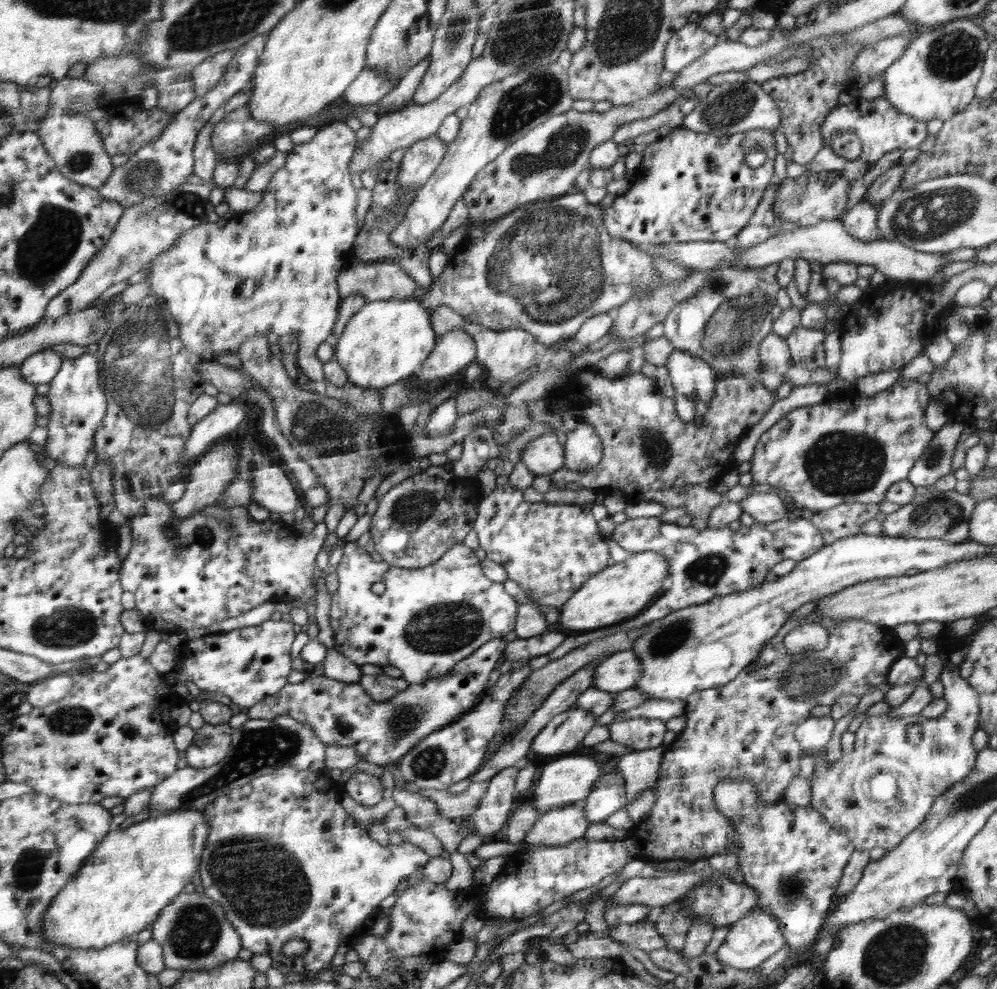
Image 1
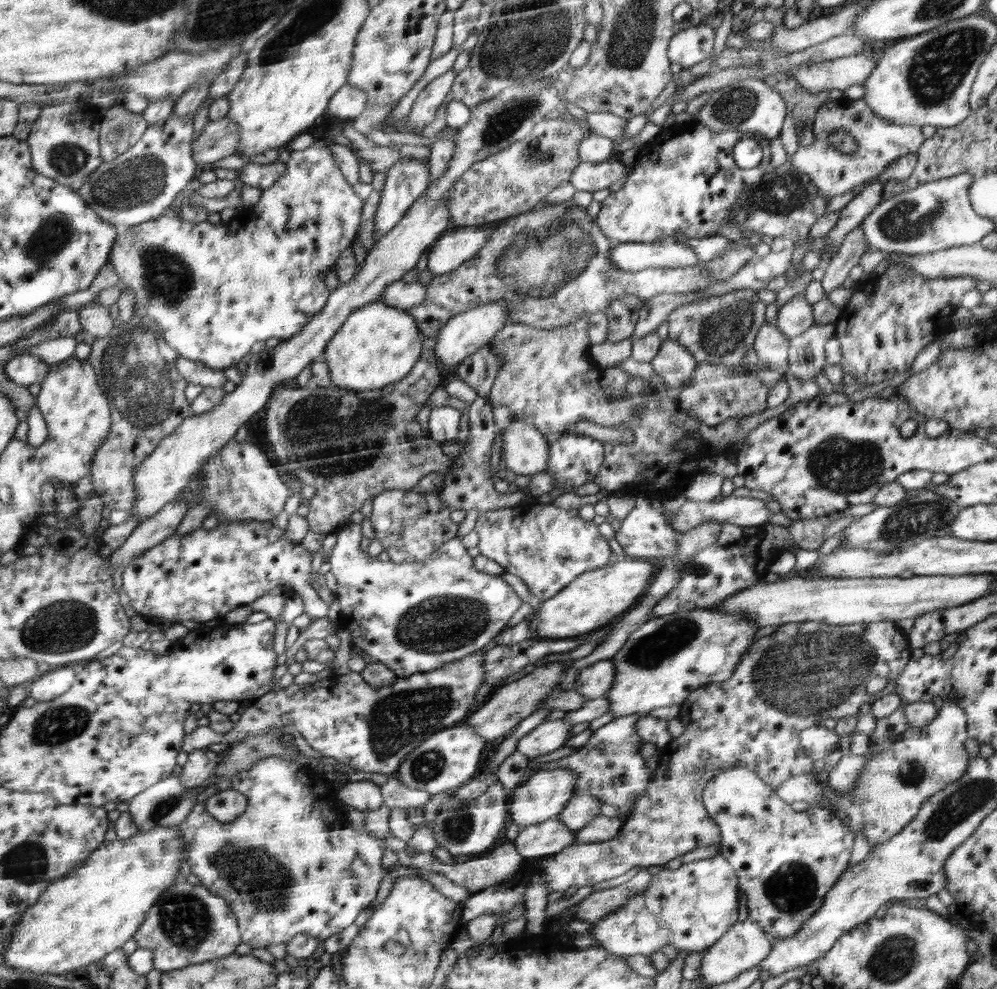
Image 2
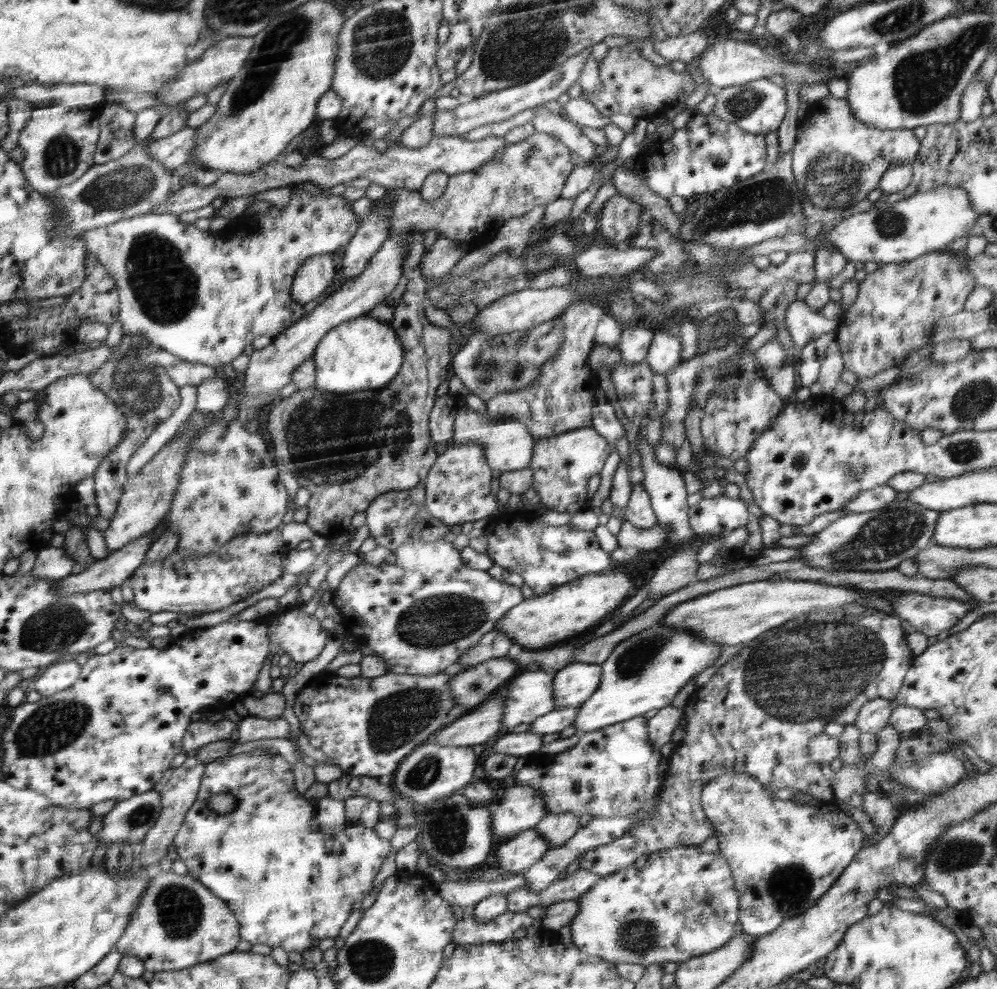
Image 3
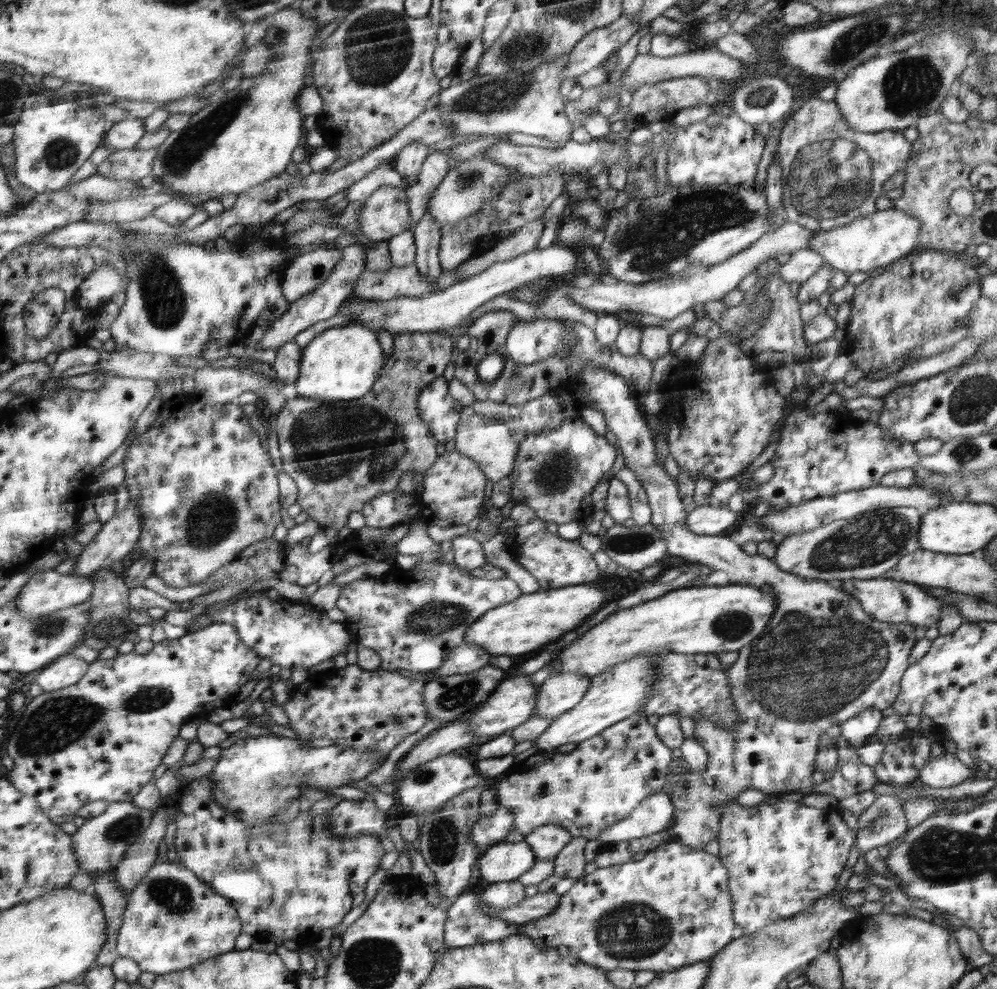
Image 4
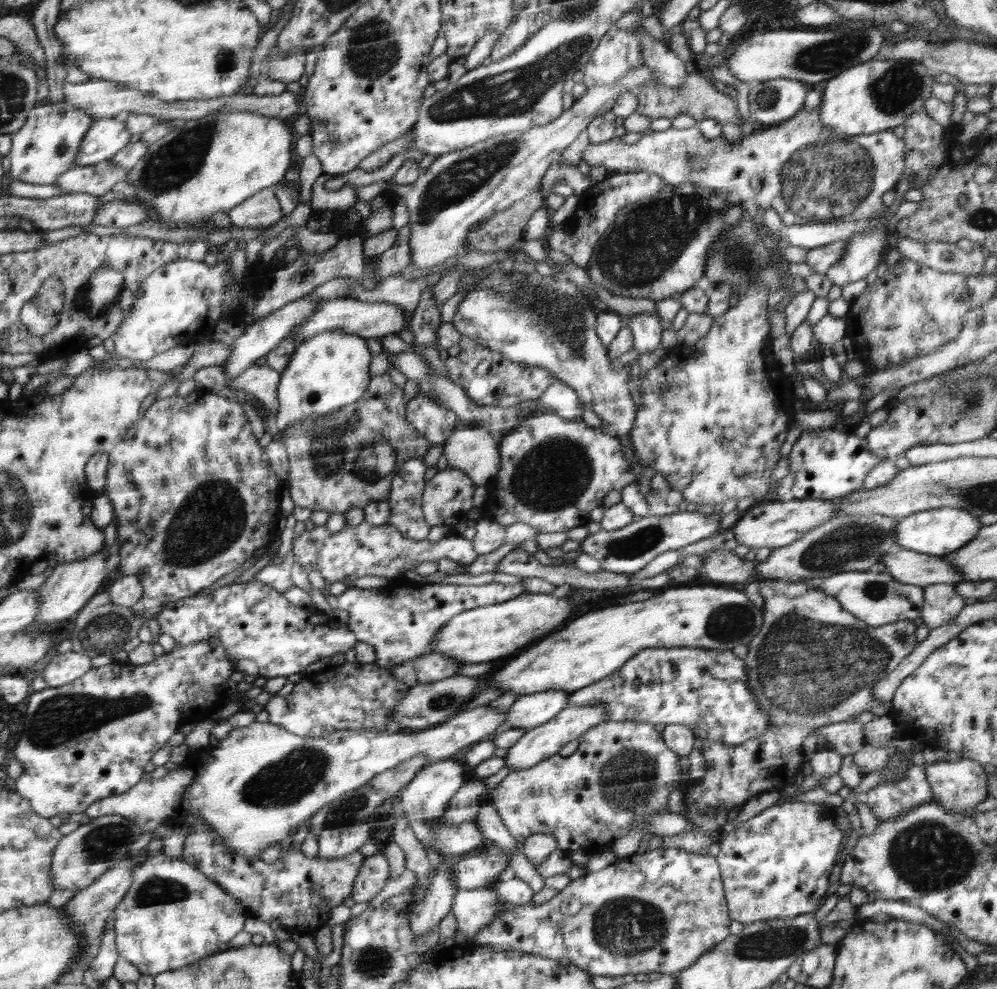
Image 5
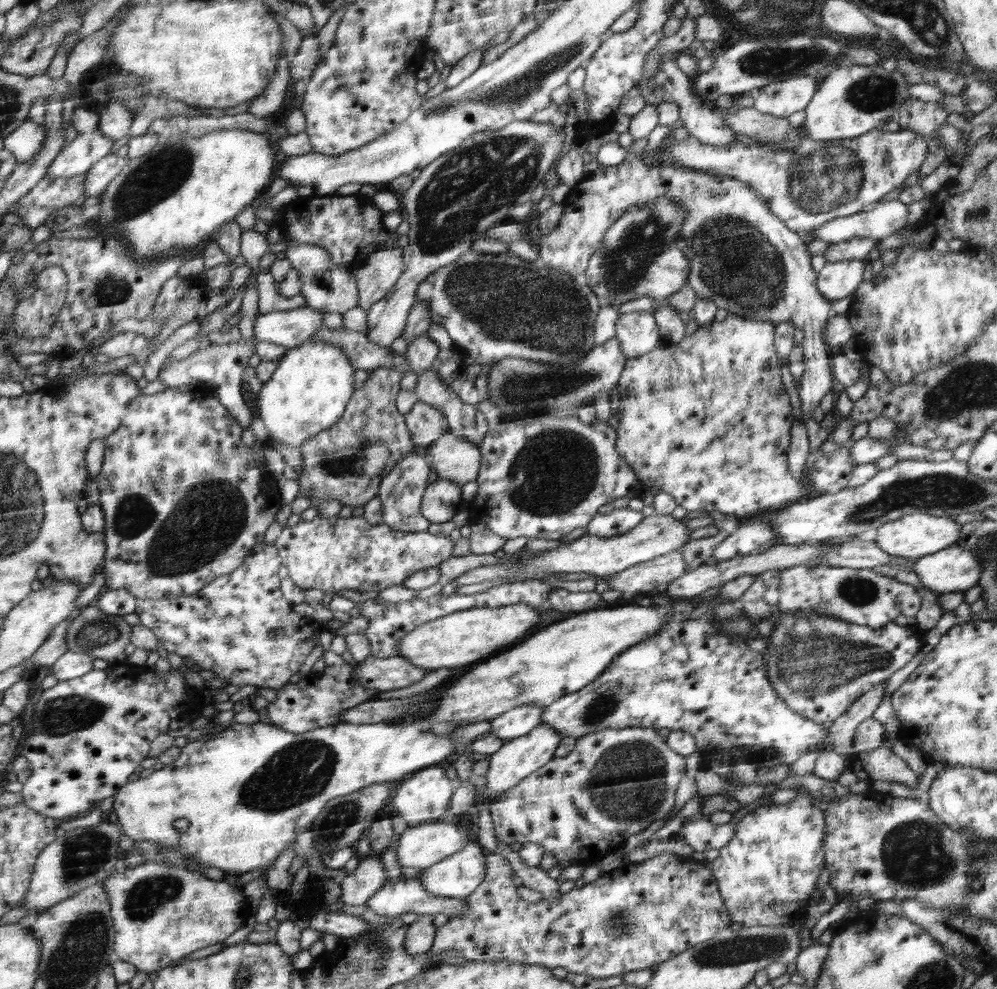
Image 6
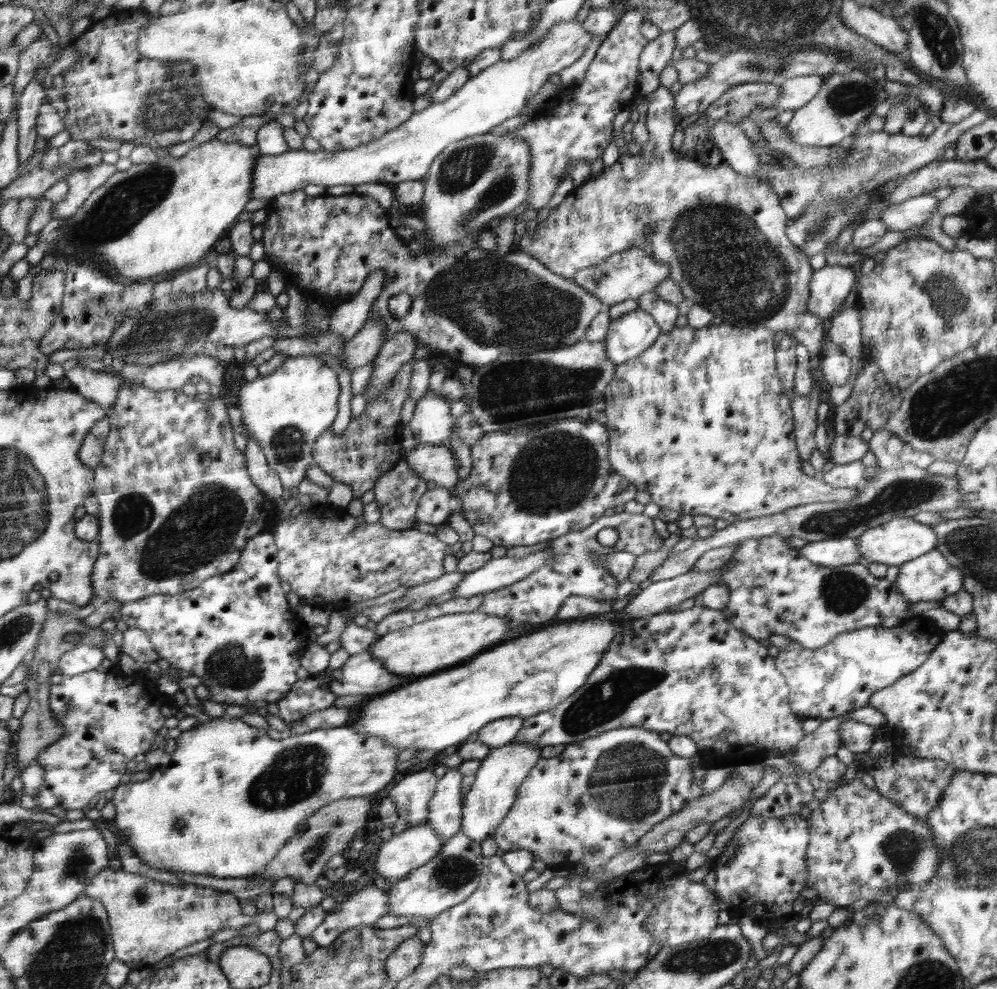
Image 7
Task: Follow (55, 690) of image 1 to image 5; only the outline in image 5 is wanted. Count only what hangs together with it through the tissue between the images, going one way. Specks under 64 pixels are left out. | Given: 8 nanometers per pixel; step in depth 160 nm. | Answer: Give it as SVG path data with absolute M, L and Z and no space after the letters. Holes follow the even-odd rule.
M68 652L54 655L44 668L41 677L49 687L59 687L80 678L92 668L91 656L83 652Z

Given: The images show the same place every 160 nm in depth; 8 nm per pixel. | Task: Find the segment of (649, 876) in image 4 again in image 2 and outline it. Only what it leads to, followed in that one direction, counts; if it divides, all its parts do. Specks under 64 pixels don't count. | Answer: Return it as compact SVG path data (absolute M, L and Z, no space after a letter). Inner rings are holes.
M720 854L690 863L663 865L642 894L593 923L591 945L624 958L651 956L666 945L672 945L678 953L706 952L737 923L738 895L735 870Z

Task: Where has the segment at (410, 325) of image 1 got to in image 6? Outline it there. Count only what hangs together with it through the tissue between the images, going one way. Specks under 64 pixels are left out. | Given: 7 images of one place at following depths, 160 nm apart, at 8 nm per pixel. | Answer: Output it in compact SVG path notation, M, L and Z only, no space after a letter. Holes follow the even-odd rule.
M315 340L288 348L274 374L257 394L257 413L264 422L268 438L290 449L300 449L306 440L330 429L341 419L350 396L353 396L354 369L349 356L335 344Z

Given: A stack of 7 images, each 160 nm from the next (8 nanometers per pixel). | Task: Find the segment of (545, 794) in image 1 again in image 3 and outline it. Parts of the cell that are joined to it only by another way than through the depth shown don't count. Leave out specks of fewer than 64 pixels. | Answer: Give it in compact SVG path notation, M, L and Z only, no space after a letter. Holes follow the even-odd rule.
M515 785L506 790L491 811L491 841L533 828L548 814L539 788Z

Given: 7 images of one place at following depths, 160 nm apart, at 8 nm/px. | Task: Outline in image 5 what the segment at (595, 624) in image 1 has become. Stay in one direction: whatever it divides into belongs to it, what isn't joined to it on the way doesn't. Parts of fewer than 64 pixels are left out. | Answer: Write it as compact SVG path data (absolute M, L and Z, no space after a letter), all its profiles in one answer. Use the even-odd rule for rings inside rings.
M525 592L522 596L505 603L465 610L460 615L453 616L437 632L431 648L434 653L441 652L465 664L488 662L488 660L494 662L494 658L508 657L508 654L554 632L558 626L564 624L564 620L574 612L574 608L576 606L569 598L569 594L555 597L554 594Z

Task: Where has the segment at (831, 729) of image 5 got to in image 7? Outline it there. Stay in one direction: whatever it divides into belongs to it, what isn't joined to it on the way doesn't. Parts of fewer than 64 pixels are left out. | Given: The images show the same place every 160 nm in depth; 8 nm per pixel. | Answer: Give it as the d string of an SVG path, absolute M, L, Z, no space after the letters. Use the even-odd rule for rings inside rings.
M694 606L630 620L613 638L588 682L557 707L523 719L514 741L542 747L569 745L615 728L640 727L693 737L702 750L745 744L757 754L771 748L793 752L793 746L806 736L799 719L789 706L789 684L775 667L767 645L734 628L721 610Z

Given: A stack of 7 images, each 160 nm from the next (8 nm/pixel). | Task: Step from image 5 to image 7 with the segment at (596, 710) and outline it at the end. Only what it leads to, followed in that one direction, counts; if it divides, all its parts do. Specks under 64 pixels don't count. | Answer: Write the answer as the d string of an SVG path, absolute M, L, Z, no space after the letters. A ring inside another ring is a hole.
M511 741L504 746L491 748L481 760L479 771L473 774L474 782L470 790L463 795L462 802L460 831L470 837L470 840L482 843L489 836L493 837L495 830L501 826L505 816L513 808L520 784L529 775L534 763L541 759L541 748L542 746L537 744L518 744Z

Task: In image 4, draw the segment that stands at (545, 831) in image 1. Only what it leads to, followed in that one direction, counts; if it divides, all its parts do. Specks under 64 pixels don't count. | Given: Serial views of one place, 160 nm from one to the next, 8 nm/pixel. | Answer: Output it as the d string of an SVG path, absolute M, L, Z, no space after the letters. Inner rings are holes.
M504 840L496 843L487 851L483 851L479 858L479 878L489 884L516 881L538 861L534 853L525 840L520 842Z

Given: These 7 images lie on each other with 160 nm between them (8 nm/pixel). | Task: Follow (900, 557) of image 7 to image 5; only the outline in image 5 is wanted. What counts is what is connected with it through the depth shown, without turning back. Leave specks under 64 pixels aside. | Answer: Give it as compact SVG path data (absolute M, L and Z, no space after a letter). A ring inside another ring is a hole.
M937 508L930 511L915 512L899 520L895 526L895 542L897 542L900 549L934 557L943 557L969 543L981 528L978 516L974 516L965 510Z

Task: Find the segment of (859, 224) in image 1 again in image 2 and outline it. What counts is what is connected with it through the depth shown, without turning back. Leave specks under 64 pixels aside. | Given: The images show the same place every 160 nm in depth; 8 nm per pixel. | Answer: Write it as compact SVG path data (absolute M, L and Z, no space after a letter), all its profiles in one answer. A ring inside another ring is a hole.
M860 226L850 231L843 238L838 252L825 267L824 276L820 279L822 290L829 294L832 290L840 288L850 270L858 264L860 256L868 250L865 236Z

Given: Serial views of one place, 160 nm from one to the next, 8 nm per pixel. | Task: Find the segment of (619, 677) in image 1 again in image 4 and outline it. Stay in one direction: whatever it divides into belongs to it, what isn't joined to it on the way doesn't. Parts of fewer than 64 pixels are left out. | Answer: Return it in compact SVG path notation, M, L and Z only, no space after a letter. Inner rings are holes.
M575 672L554 674L540 686L538 704L533 716L556 718L574 707L584 696L591 679Z

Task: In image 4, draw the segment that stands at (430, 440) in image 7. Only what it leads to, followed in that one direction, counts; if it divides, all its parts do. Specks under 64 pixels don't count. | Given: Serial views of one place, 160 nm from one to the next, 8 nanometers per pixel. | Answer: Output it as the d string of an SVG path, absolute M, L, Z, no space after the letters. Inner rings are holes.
M444 377L436 378L420 391L416 406L433 438L437 442L452 442L463 406L448 393L448 382Z

